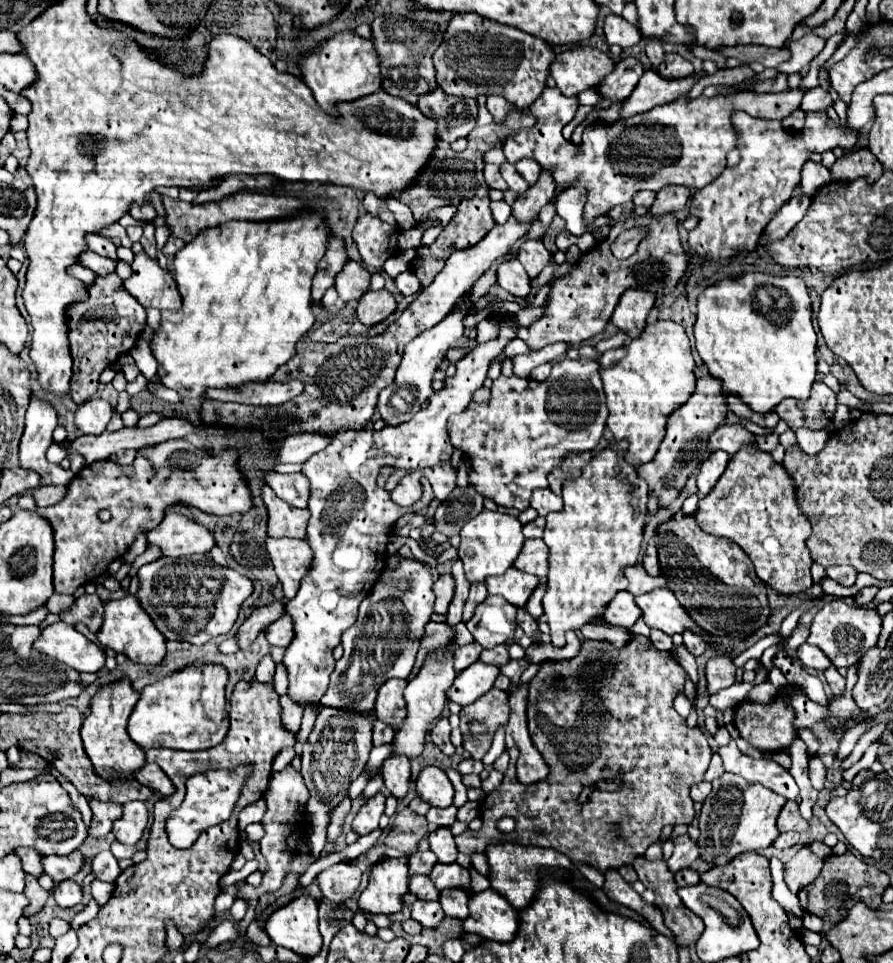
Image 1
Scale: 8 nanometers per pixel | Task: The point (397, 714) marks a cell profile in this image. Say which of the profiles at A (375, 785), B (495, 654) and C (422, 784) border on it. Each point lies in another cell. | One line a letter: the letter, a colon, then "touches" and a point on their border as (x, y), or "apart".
A: apart
B: apart
C: apart

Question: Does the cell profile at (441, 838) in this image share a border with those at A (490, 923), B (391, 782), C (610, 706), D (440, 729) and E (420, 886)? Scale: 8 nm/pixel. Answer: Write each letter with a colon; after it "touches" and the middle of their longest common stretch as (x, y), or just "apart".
A: apart
B: apart
C: touches (456, 844)
D: apart
E: apart

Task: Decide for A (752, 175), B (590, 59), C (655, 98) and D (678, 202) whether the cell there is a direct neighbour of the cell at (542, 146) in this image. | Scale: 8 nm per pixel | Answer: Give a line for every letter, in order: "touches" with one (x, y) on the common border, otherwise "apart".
A: touches (751, 116)
B: touches (563, 93)
C: touches (658, 105)
D: touches (675, 184)

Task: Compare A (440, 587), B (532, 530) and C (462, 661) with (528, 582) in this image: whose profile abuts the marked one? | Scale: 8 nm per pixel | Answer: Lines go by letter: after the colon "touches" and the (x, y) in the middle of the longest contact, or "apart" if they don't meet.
A: apart
B: apart
C: apart

